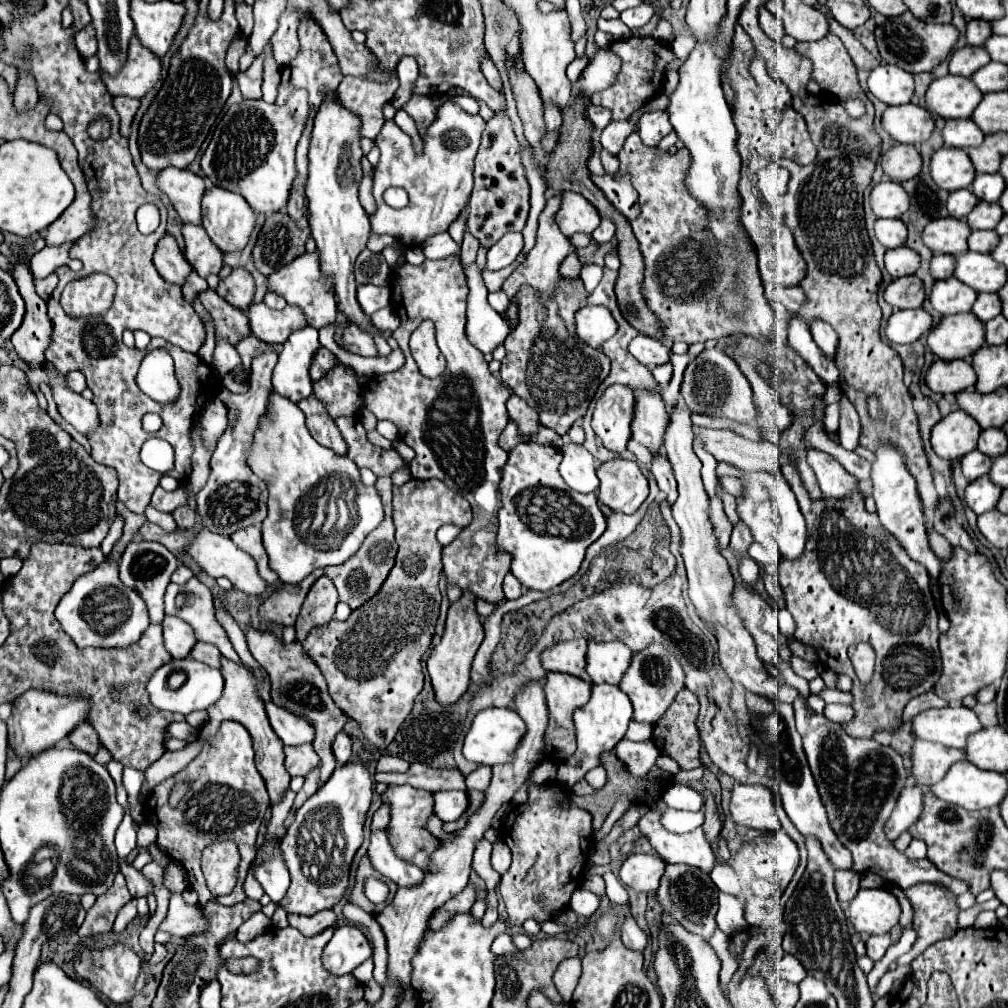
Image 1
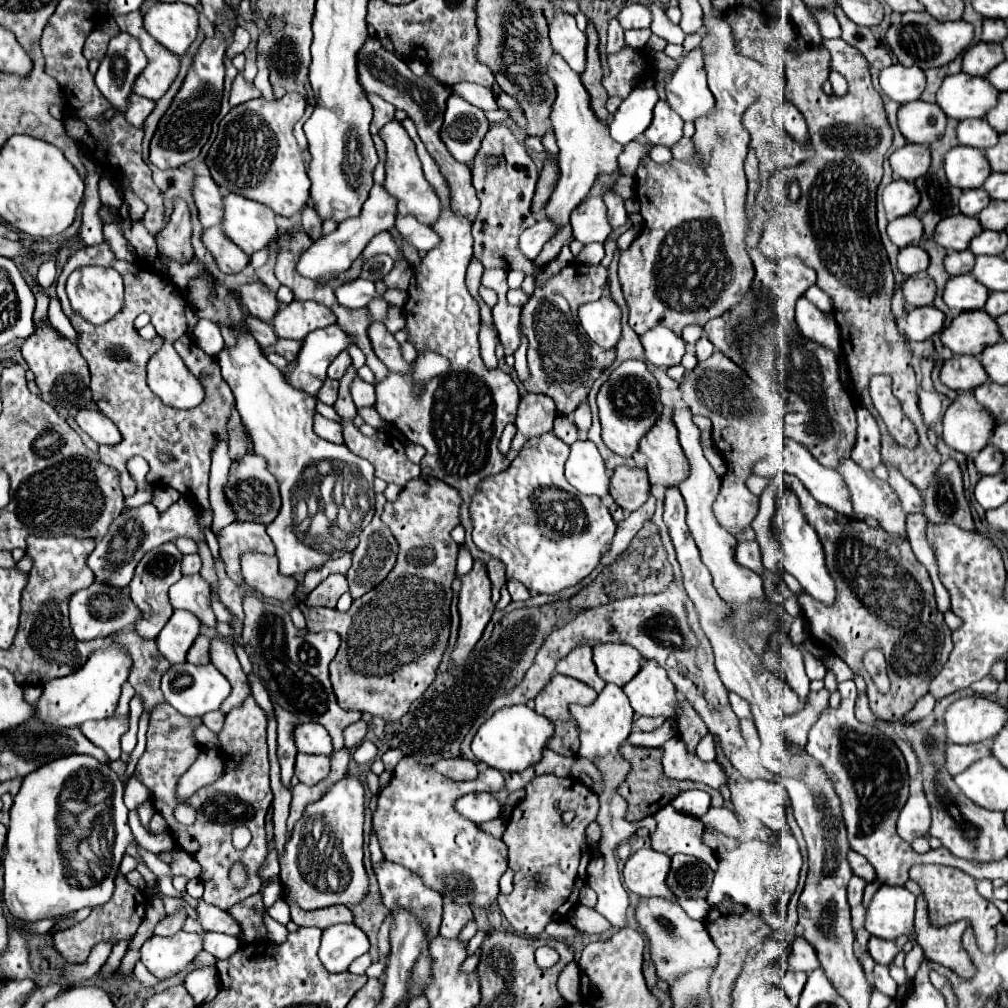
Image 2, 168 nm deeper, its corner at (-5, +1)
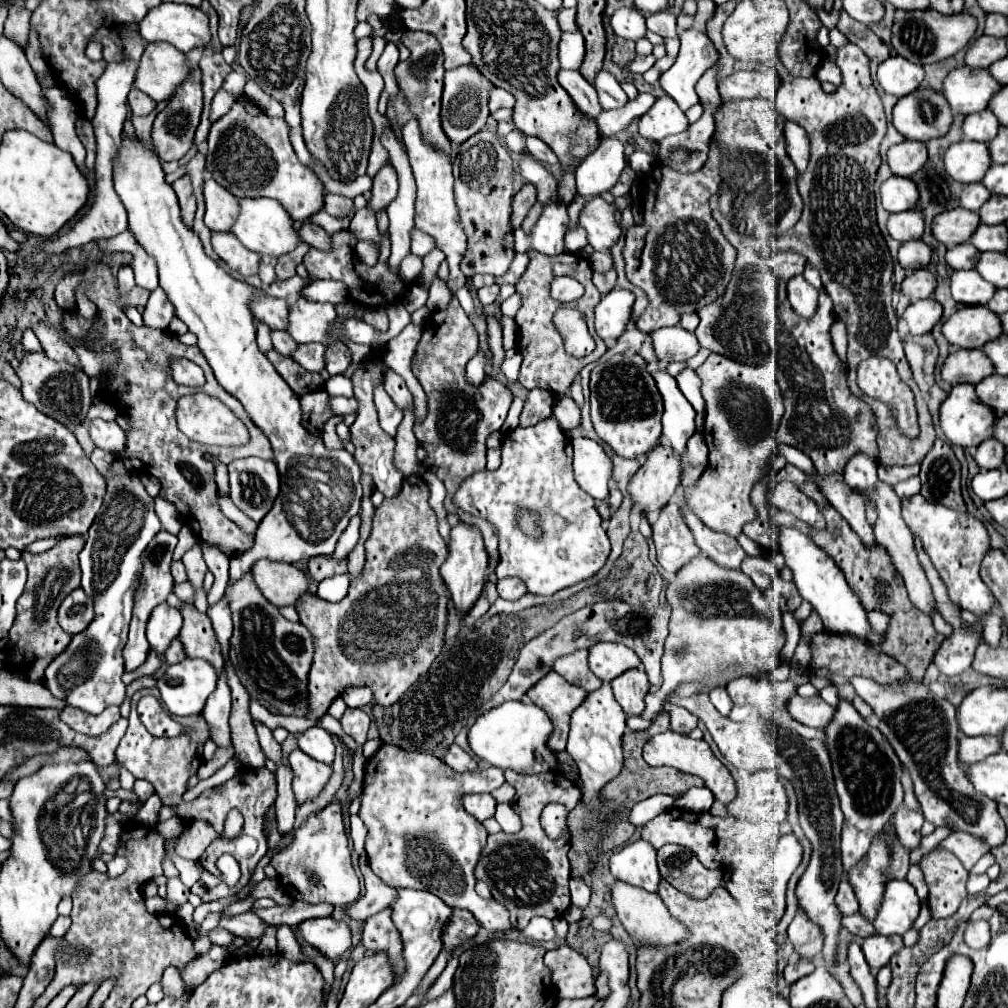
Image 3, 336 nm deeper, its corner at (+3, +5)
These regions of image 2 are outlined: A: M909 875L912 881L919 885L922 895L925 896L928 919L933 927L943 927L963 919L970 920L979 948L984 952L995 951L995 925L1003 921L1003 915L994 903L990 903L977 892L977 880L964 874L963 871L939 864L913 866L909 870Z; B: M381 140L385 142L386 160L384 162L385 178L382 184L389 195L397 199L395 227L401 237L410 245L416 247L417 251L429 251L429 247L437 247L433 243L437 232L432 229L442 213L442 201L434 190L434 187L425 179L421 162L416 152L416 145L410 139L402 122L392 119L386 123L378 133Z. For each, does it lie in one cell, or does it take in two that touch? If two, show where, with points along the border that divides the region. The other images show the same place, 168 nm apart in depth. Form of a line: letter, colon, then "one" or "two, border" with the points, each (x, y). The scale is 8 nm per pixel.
A: one
B: two, border (396, 218), (409, 215), (416, 218), (422, 224), (431, 227)

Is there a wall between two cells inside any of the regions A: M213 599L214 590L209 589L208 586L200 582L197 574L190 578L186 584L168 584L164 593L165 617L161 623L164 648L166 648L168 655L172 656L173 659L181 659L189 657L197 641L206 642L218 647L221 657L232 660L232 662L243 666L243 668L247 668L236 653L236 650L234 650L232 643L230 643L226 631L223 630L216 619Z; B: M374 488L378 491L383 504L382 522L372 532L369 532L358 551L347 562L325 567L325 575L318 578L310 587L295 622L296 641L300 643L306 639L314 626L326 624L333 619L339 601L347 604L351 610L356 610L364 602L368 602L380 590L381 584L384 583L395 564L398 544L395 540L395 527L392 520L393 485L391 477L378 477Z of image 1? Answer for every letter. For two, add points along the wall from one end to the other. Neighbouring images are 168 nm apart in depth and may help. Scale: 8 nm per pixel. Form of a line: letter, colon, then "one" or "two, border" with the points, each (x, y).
A: two, border (165, 615), (177, 615), (183, 619), (191, 627), (197, 640)
B: two, border (324, 575), (335, 587), (339, 600)

